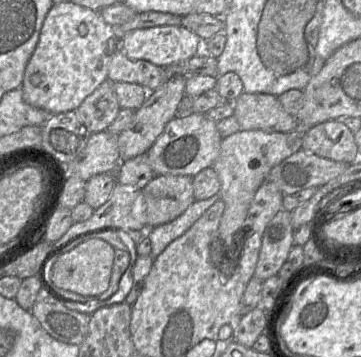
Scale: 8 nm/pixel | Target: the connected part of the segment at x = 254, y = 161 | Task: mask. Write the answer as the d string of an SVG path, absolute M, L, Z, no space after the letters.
M262 130L238 131L230 136L222 138L220 153L211 166L217 173L220 181L220 199L225 204L224 212L220 219L218 234L226 241L227 246L232 246L235 232L240 228L247 229L247 215L255 193L266 180L271 169L284 159L302 149L302 130L291 132L265 132Z

